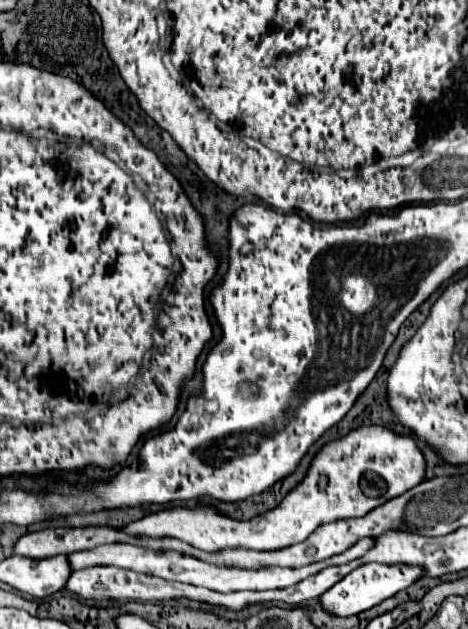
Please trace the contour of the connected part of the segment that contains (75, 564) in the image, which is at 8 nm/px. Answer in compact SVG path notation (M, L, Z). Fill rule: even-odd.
M358 541L358 545L354 545L354 549L348 549L346 553L340 553L338 557L330 557L326 561L318 561L318 565L306 565L302 569L260 569L260 571L240 571L240 569L220 569L214 567L210 563L198 561L194 557L186 557L180 553L156 553L156 551L148 551L136 545L102 545L102 549L92 549L90 553L74 553L68 557L70 569L72 571L80 571L80 569L88 569L88 567L118 567L118 569L128 569L128 571L136 571L142 575L154 575L166 581L180 581L180 583L188 583L188 585L196 585L196 587L206 587L210 591L218 591L218 593L234 593L234 591L268 591L268 589L286 589L292 587L304 579L308 579L310 575L320 573L326 567L334 567L334 565L344 565L350 563L352 559L358 559L362 555L366 555L372 547L372 541Z

